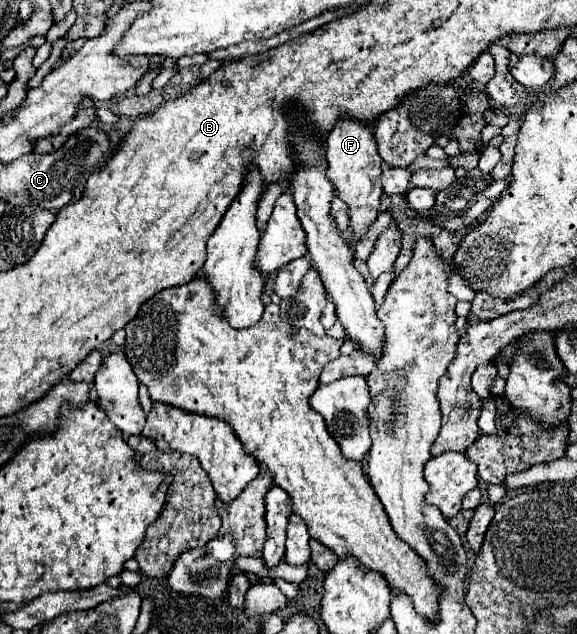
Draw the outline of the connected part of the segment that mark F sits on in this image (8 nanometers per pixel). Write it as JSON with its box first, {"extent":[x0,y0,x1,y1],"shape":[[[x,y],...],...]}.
{"extent":[327,118,383,242],"shape":[[[339,118],[339,122],[333,126],[333,130],[327,134],[327,178],[335,184],[337,196],[349,206],[349,216],[351,216],[351,242],[357,242],[367,226],[375,222],[379,214],[379,198],[383,194],[381,188],[381,170],[383,170],[383,160],[377,152],[375,136],[373,130],[367,122],[355,120],[355,118]]]}

